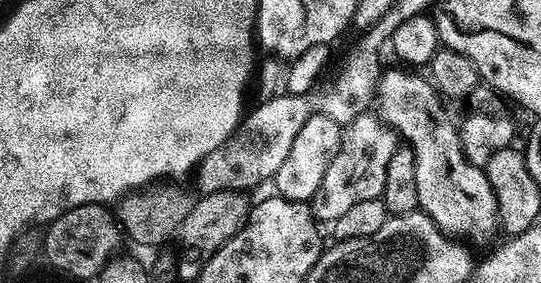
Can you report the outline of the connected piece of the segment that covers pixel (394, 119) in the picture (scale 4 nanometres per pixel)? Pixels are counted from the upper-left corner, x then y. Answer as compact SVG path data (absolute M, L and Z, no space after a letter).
M390 69L383 70L382 80L378 82L378 93L376 96L376 105L380 110L380 114L391 127L394 128L395 132L414 151L414 156L416 157L416 193L418 194L418 206L424 214L430 218L433 223L435 223L439 229L445 233L445 235L451 236L459 241L467 241L466 239L471 239L474 243L486 243L494 235L494 230L497 232L499 230L500 224L498 222L498 206L496 205L496 197L492 193L492 185L488 181L485 170L482 167L473 167L469 161L464 157L462 152L462 146L460 145L460 139L458 137L457 126L452 122L449 123L448 115L444 108L442 108L442 102L444 102L443 96L435 89L435 86L427 79L421 79L421 74L410 72L406 69L398 69L402 71L390 71Z

